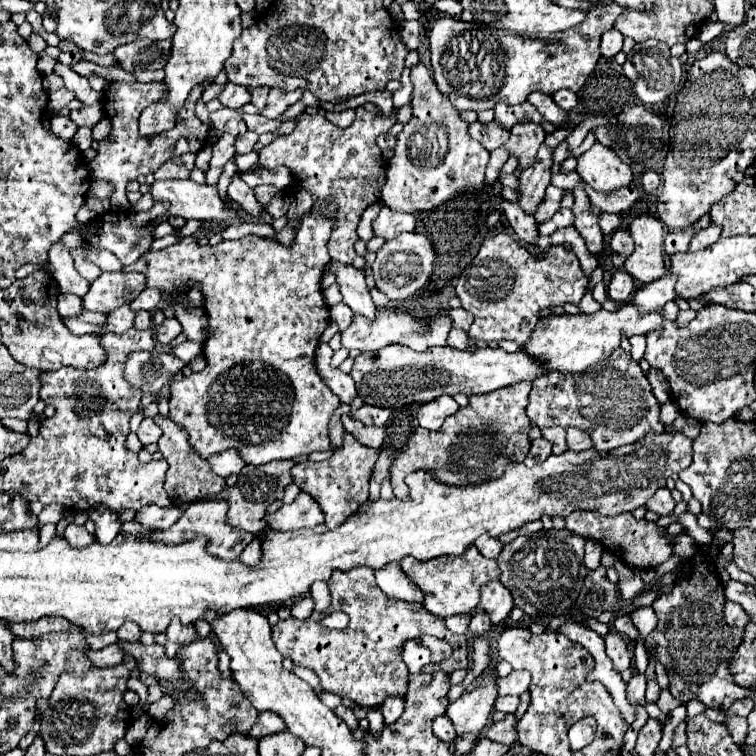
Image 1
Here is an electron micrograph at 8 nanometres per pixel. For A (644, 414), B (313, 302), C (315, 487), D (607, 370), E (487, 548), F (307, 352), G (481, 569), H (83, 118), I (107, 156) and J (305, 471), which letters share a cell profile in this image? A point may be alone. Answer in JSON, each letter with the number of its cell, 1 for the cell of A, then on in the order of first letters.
{"A":1,"B":2,"C":3,"D":1,"E":4,"F":2,"G":5,"H":6,"I":7,"J":3}

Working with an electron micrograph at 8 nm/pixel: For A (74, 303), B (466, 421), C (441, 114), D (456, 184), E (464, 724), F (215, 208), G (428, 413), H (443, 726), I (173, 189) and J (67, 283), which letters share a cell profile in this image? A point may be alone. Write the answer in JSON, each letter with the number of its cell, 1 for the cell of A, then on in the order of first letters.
{"A":1,"B":2,"C":3,"D":3,"E":4,"F":5,"G":6,"H":7,"I":5,"J":8}

